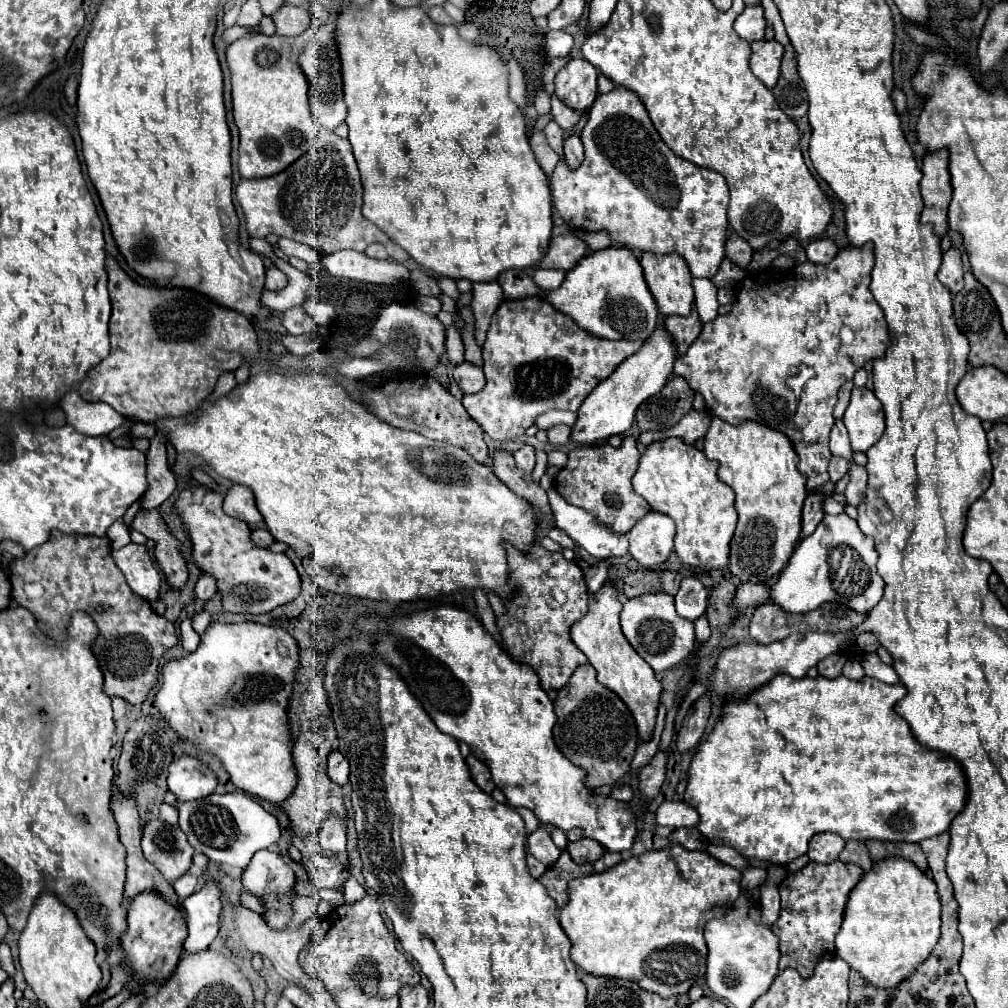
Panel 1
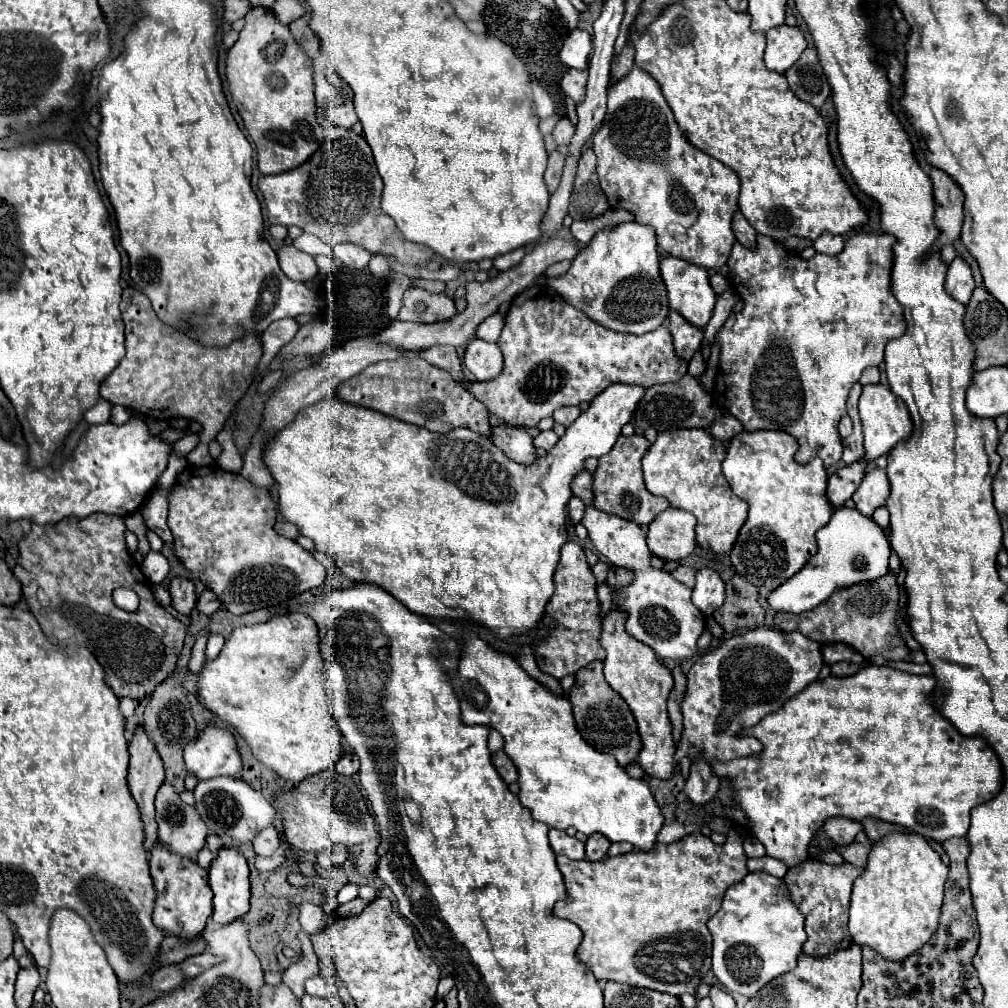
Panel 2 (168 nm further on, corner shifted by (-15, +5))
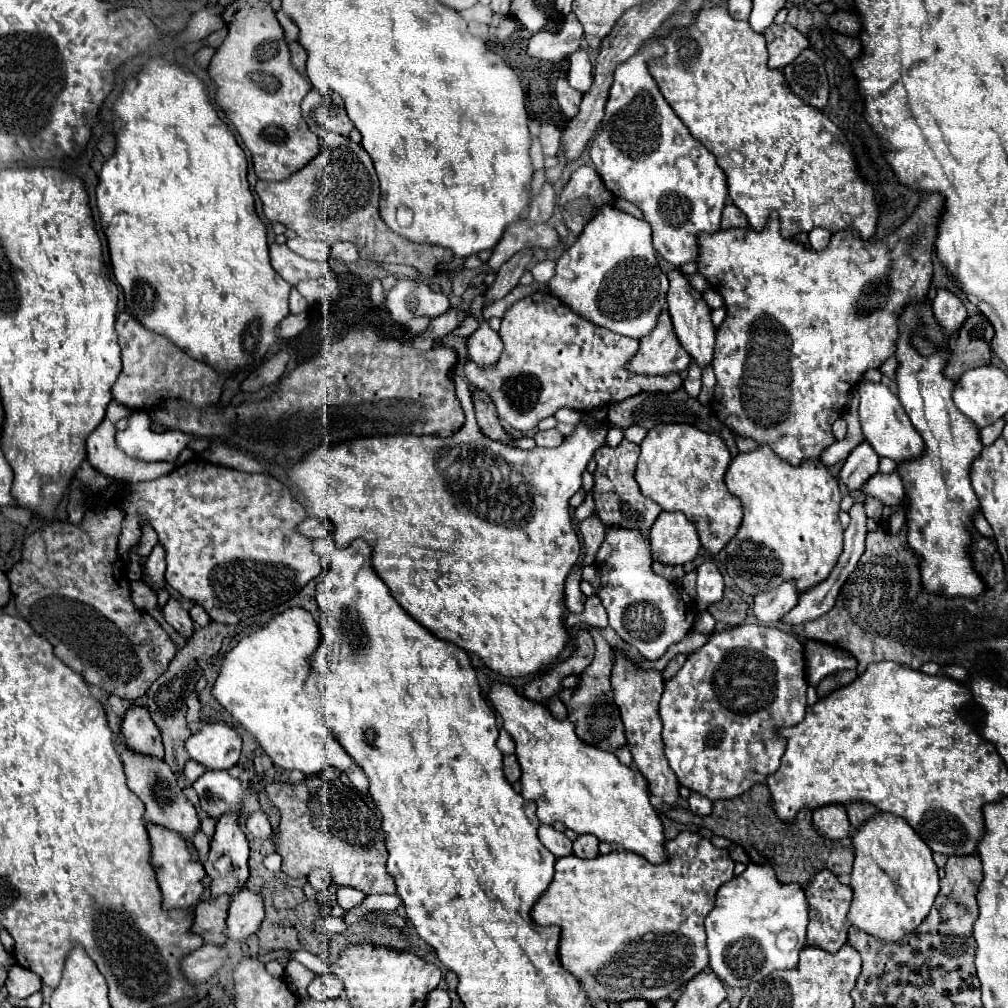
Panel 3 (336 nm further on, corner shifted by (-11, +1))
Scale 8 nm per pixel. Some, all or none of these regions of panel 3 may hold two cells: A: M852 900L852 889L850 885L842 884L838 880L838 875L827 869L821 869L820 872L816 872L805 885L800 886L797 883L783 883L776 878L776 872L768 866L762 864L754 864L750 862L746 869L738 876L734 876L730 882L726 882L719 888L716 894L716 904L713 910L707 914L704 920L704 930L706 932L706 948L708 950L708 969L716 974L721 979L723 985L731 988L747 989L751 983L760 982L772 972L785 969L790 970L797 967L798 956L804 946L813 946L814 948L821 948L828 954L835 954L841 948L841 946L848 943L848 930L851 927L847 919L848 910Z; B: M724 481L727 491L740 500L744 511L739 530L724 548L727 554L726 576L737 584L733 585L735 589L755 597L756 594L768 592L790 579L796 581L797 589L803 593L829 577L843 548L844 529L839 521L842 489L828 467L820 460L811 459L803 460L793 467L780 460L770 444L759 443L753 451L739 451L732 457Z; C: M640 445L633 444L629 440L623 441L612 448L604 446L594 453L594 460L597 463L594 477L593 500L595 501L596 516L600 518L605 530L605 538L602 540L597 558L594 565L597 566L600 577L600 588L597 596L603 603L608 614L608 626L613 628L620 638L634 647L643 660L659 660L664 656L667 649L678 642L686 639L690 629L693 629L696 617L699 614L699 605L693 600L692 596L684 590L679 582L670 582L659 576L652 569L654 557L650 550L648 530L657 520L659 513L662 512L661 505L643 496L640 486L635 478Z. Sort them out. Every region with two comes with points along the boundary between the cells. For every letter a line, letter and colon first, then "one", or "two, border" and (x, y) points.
A: two, border (802, 886), (808, 905), (805, 929), (806, 944)
B: one
C: two, border (607, 527), (615, 525), (618, 527), (634, 528), (647, 535)

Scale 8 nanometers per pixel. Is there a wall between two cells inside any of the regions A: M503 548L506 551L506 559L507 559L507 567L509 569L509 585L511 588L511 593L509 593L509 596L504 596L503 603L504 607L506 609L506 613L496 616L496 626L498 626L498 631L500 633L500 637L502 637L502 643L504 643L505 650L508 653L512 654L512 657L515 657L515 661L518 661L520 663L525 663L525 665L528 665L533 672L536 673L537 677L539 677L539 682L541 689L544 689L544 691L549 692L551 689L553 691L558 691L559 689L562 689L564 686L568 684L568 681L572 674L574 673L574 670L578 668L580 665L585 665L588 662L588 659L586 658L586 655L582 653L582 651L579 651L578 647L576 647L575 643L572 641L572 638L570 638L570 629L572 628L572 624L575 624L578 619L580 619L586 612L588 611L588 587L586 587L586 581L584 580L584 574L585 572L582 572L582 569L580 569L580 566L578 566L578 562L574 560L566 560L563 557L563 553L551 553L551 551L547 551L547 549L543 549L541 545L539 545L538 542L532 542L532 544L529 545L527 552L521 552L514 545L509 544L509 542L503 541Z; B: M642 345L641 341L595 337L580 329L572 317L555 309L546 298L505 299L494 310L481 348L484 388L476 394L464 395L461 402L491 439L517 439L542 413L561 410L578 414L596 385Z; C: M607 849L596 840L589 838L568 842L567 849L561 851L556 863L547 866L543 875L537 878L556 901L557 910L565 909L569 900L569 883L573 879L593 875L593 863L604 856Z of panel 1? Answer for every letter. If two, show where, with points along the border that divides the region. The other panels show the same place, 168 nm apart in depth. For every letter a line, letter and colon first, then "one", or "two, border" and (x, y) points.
A: one
B: one
C: two, border (567, 849), (567, 852), (576, 862), (592, 864)

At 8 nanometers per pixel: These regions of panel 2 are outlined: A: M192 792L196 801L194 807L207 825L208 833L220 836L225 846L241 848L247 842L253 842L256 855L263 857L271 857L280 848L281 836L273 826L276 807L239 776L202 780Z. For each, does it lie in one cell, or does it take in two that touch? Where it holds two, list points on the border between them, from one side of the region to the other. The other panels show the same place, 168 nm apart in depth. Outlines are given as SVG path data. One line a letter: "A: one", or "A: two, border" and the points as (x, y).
A: two, border (272, 825), (270, 824), (261, 830), (252, 839), (253, 841)

